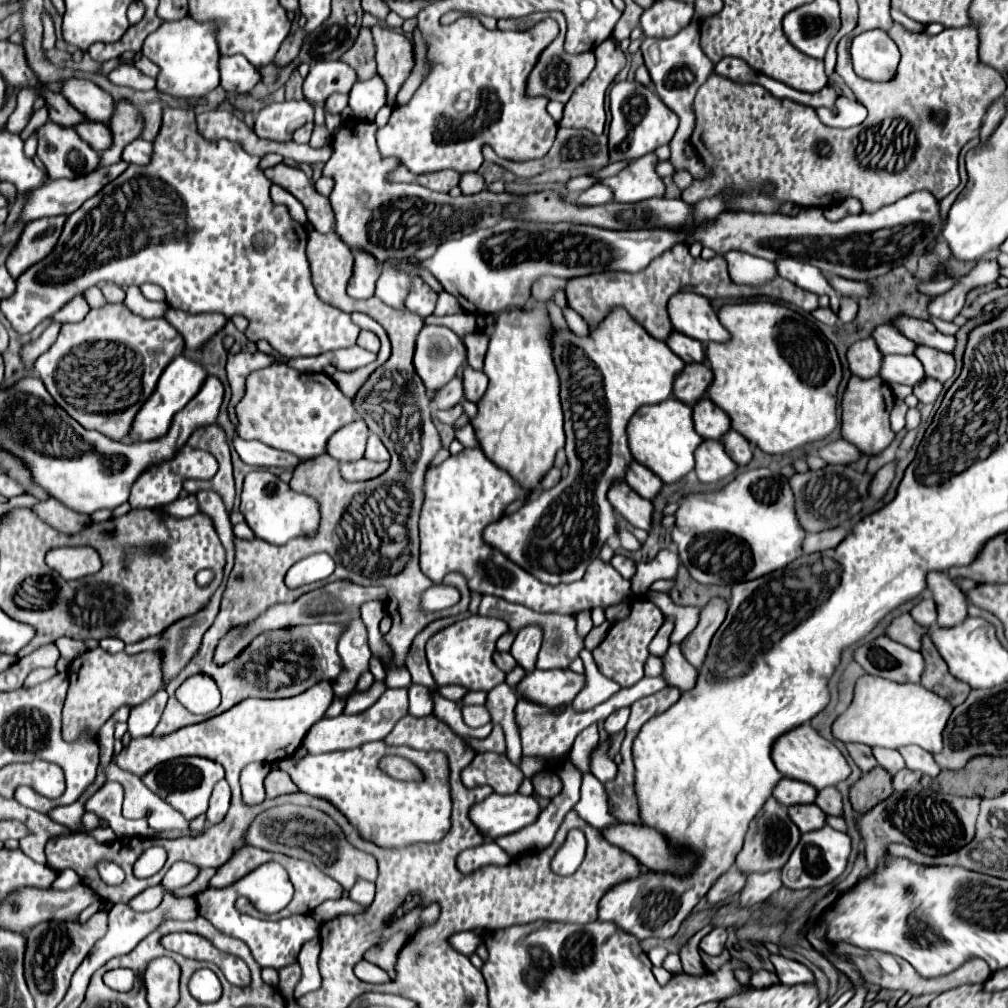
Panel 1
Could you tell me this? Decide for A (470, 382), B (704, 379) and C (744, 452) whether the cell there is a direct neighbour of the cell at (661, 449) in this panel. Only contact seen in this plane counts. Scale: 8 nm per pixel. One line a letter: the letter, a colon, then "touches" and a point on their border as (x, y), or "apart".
A: apart
B: touches (682, 401)
C: apart

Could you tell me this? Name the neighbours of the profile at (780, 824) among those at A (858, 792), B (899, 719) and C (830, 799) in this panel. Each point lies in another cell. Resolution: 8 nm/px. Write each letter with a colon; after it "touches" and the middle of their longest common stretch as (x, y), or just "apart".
A: apart
B: apart
C: apart

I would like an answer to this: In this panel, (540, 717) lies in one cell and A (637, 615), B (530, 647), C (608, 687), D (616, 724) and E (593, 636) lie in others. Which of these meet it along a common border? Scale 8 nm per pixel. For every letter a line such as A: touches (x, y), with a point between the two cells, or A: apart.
A: touches (633, 684)
B: apart
C: touches (595, 705)
D: touches (615, 711)
E: apart

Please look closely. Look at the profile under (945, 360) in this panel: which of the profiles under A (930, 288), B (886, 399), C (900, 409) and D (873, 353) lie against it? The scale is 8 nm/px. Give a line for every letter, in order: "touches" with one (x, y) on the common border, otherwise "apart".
A: apart
B: apart
C: apart
D: apart

